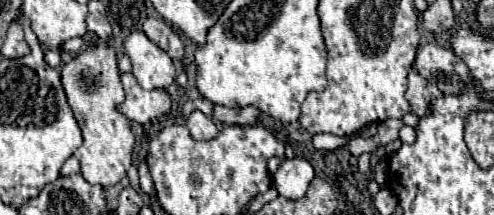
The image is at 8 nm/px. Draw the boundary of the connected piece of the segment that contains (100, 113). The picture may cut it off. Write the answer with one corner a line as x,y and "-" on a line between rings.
107,41
93,43
85,51
77,53
69,63
63,63
59,73
69,107
83,131
83,143
74,153
81,163
81,175
89,183
99,183
107,189
127,175
135,145
129,119
117,109
117,105
125,101
125,91
119,79
115,49

